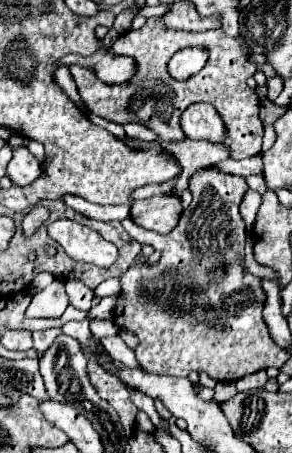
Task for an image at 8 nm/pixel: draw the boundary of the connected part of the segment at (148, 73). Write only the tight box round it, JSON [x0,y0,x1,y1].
[70,18,264,160]

